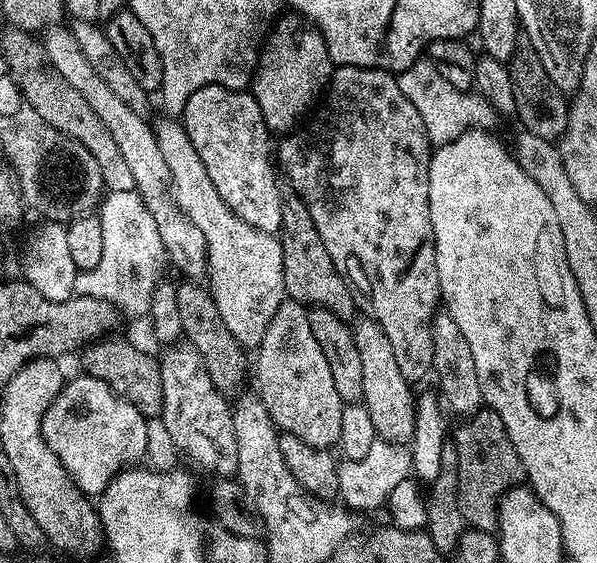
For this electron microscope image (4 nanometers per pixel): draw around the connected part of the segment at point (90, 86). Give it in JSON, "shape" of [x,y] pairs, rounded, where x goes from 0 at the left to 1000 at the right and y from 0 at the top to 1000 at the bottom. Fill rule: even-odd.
{"shape":[[[82,50],[72,60],[70,78],[74,98],[90,128],[111,147],[117,147],[117,155],[124,155],[124,162],[131,162],[131,169],[137,169],[144,183],[151,183],[151,197],[157,197],[157,204],[164,204],[164,211],[178,218],[178,233],[191,240],[191,254],[198,254],[198,268],[204,268],[204,282],[211,282],[211,291],[224,309],[226,337],[241,355],[243,368],[265,401],[265,417],[271,417],[280,462],[286,469],[290,464],[308,483],[310,494],[340,494],[348,483],[348,440],[338,425],[338,410],[332,410],[332,403],[325,403],[325,396],[318,396],[315,384],[295,366],[295,353],[288,346],[285,297],[278,297],[278,282],[271,282],[271,268],[265,268],[256,224],[246,222],[236,202],[226,201],[211,183],[204,183],[189,162],[184,162],[183,151],[137,98],[137,87],[131,83],[119,50]]]}

